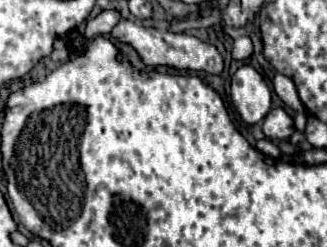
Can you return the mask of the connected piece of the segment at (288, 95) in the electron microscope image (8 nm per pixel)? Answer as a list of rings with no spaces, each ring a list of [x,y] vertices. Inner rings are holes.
[[[276,75],[276,77],[274,77],[274,91],[276,91],[276,95],[284,101],[286,107],[290,107],[290,109],[294,109],[294,111],[300,111],[300,113],[306,111],[306,107],[304,107],[302,101],[298,99],[296,87],[294,87],[294,83],[292,83],[290,77],[286,77],[286,75]]]

